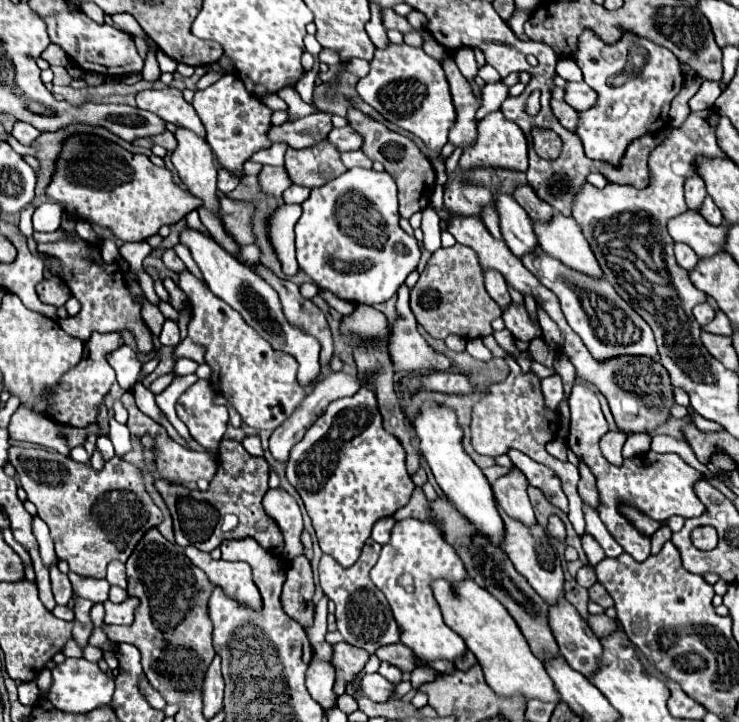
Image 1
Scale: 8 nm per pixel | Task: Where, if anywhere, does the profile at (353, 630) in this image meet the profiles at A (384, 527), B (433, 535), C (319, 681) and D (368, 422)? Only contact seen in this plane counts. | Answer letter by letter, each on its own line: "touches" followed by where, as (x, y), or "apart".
A: touches (376, 542)
B: touches (384, 595)
C: apart
D: touches (353, 563)

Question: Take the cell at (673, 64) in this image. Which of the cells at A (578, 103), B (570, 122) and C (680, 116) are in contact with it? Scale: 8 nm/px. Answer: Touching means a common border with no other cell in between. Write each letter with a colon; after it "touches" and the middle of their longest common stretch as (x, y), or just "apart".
A: touches (597, 97)
B: touches (578, 121)
C: touches (671, 101)

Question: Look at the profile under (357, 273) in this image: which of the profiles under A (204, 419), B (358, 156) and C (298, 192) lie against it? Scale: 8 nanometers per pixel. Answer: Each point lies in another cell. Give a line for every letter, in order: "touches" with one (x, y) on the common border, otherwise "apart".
A: apart
B: touches (359, 167)
C: touches (306, 197)

